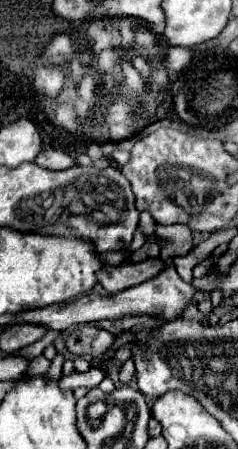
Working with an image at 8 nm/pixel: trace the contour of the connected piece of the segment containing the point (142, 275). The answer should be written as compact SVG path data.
M148 259L140 263L122 263L118 267L114 265L102 267L100 273L96 273L96 277L108 293L118 293L146 279L152 279L160 271L162 271L162 263L158 259Z

